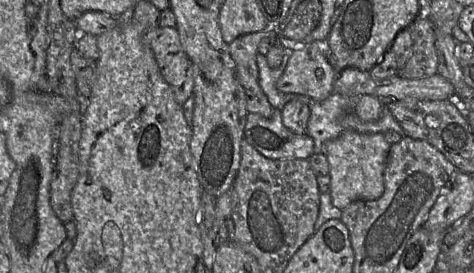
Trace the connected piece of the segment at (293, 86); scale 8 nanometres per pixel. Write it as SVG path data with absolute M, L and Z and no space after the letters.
M312 42L292 50L287 66L277 81L277 88L283 93L322 101L333 93L337 74L328 60L324 45Z

